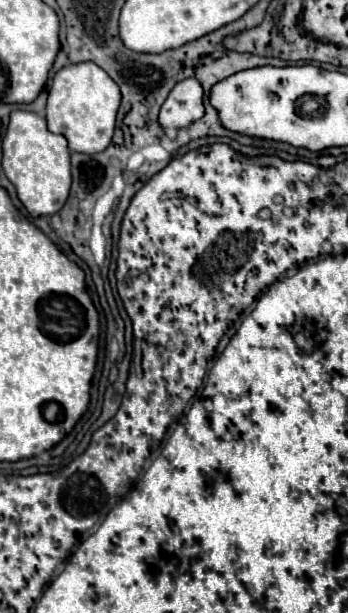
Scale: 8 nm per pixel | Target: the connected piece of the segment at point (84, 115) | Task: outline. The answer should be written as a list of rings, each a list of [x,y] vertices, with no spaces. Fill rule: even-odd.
[[[70,63],[62,67],[52,79],[52,89],[48,93],[46,107],[48,129],[52,133],[64,135],[68,139],[70,151],[100,153],[112,141],[120,99],[120,87],[96,63]]]

